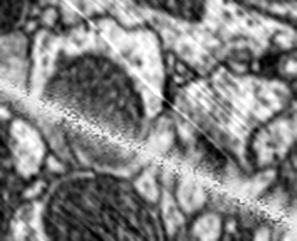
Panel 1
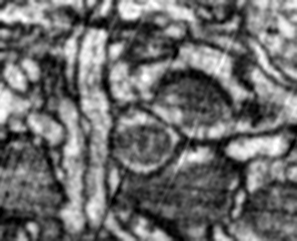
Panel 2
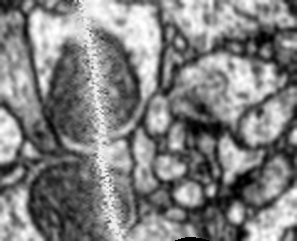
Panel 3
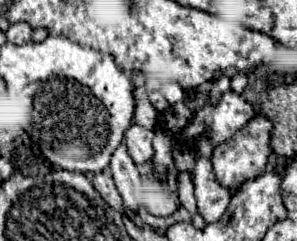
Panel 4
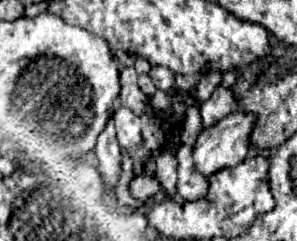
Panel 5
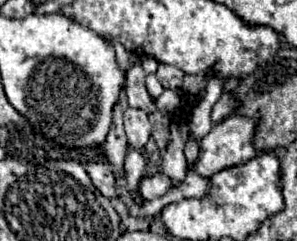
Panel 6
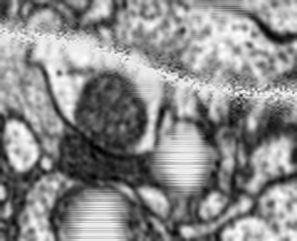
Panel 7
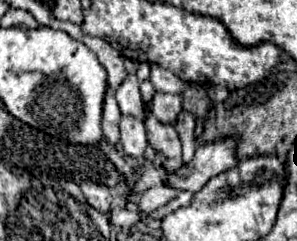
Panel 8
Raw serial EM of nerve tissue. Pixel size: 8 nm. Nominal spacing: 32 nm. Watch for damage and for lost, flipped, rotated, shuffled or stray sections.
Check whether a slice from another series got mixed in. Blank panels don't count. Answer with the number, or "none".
2

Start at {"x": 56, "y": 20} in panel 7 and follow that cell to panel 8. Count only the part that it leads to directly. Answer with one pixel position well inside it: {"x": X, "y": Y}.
{"x": 14, "y": 18}

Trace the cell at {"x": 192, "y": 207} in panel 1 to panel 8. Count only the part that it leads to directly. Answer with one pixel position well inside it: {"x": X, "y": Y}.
{"x": 156, "y": 197}

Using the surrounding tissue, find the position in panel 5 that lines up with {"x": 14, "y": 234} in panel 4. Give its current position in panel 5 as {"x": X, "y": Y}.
{"x": 18, "y": 227}

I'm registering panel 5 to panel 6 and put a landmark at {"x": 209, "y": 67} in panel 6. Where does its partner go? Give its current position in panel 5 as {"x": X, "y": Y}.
{"x": 201, "y": 67}

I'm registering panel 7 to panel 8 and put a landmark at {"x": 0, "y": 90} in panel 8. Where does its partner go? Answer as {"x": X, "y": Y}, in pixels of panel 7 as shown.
{"x": 52, "y": 88}

